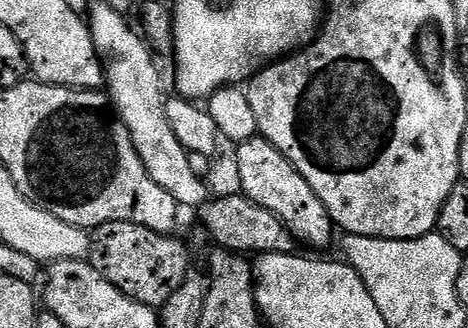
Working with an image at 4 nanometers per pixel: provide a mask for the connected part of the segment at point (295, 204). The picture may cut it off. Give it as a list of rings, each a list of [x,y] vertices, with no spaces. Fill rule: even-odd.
[[[256,136],[241,142],[238,149],[238,181],[242,184],[241,192],[249,201],[254,201],[260,207],[272,211],[280,223],[294,237],[295,242],[311,245],[314,249],[322,249],[330,241],[330,236],[336,233],[336,226],[330,220],[324,203],[308,187],[304,175],[292,167],[292,163],[272,143],[268,143],[262,136]]]

